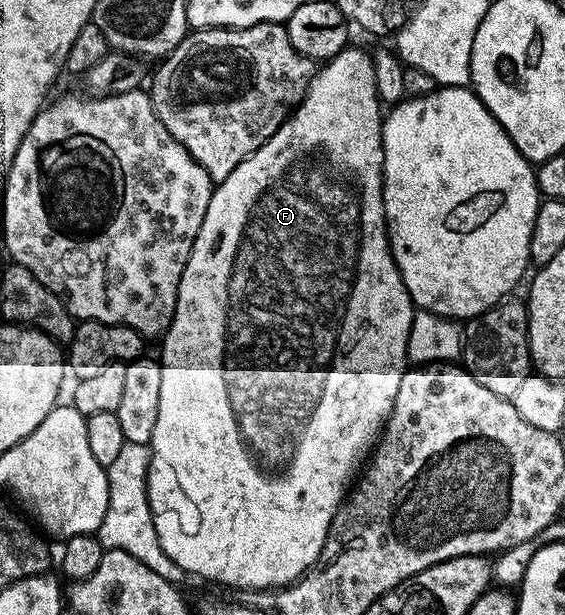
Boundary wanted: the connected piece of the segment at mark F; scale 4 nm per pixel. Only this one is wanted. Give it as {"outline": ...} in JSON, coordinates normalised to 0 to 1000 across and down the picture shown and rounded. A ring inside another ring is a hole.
{"outline":[[[614,75],[602,88],[595,88],[586,98],[575,99],[558,115],[549,143],[540,159],[529,166],[527,174],[513,184],[513,190],[404,289],[384,294],[375,322],[368,328],[368,341],[361,348],[361,361],[354,367],[354,380],[347,380],[347,393],[340,400],[340,413],[326,433],[326,446],[319,452],[319,472],[308,515],[301,532],[290,541],[287,559],[287,613],[283,615],[283,668],[276,672],[276,699],[269,699],[269,712],[262,724],[265,732],[265,763],[258,789],[262,790],[262,816],[269,829],[269,849],[276,855],[276,875],[283,875],[283,888],[290,901],[312,914],[338,938],[359,937],[365,943],[381,943],[386,950],[402,950],[419,959],[490,959],[508,954],[531,941],[540,930],[566,907],[566,894],[581,875],[581,862],[588,855],[588,842],[598,834],[600,823],[616,805],[616,795],[623,782],[635,772],[644,750],[657,740],[658,730],[669,719],[676,698],[683,694],[683,683],[690,678],[694,660],[701,654],[701,634],[708,634],[708,615],[722,602],[719,584],[719,564],[722,563],[722,543],[729,530],[729,517],[736,506],[726,488],[722,472],[712,457],[708,439],[697,424],[697,415],[690,411],[690,385],[683,380],[683,350],[680,348],[680,328],[676,327],[676,265],[680,263],[680,244],[676,242],[676,197],[680,176],[669,161],[665,146],[665,114],[662,112],[660,89],[641,78]]]}

